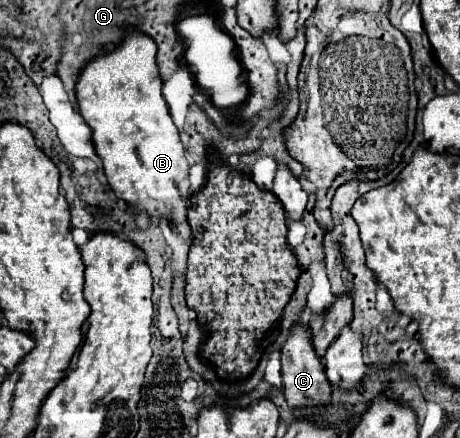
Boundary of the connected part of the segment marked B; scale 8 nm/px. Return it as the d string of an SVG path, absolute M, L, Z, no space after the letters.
M135 32L109 54L89 62L77 82L77 100L81 116L93 128L97 156L103 162L107 182L117 198L149 218L169 218L191 244L187 224L189 206L189 164L185 150L171 120L167 102L161 94L161 76L155 64L155 42Z

